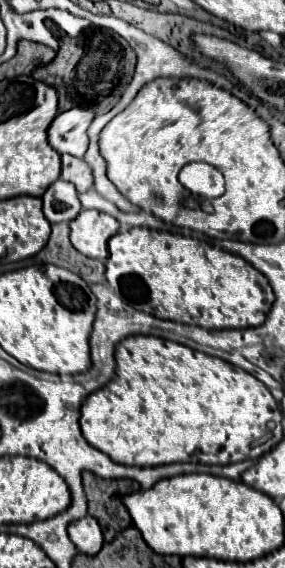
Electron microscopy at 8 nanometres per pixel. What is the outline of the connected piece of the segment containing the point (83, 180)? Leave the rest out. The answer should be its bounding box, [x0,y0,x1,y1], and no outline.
[61,154,93,194]

